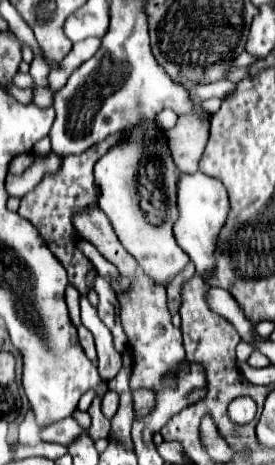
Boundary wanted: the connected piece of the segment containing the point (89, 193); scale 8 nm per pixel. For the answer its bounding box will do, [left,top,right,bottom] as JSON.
[17,134,119,294]

